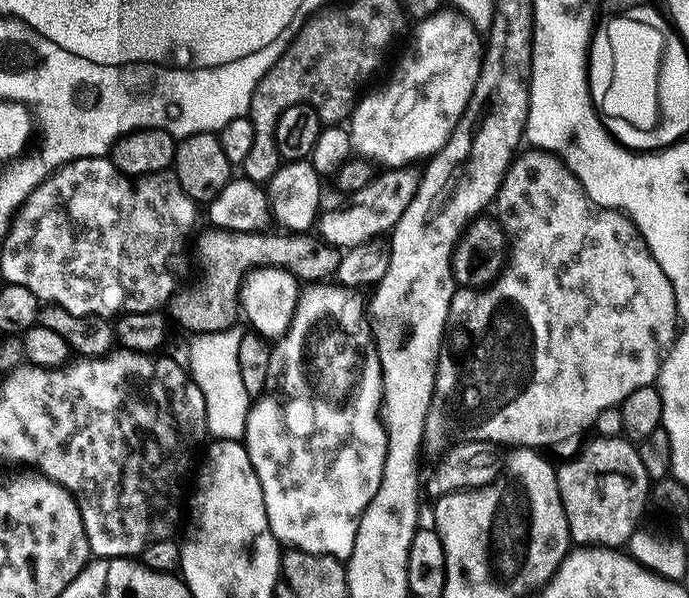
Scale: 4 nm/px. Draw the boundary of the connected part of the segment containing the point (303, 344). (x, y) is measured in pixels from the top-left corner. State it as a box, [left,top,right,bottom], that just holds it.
[243,282,388,562]

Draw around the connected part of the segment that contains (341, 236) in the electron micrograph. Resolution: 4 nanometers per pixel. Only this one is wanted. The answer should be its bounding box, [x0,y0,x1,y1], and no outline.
[318,167,421,249]

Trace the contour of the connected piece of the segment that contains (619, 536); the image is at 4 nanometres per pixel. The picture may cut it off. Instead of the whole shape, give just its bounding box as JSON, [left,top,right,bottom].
[556,438,650,549]

